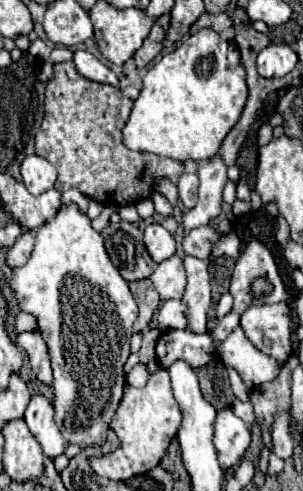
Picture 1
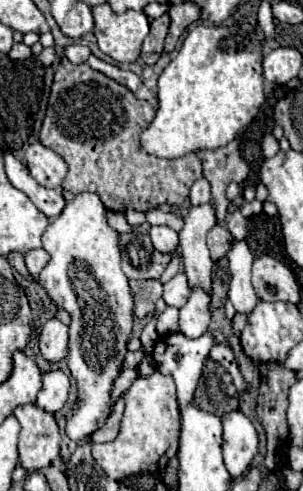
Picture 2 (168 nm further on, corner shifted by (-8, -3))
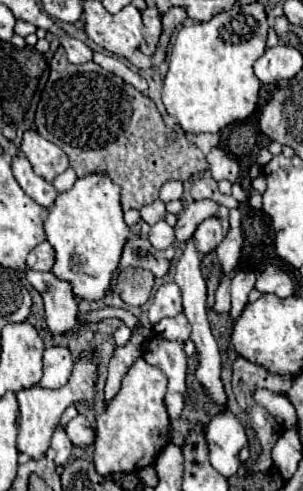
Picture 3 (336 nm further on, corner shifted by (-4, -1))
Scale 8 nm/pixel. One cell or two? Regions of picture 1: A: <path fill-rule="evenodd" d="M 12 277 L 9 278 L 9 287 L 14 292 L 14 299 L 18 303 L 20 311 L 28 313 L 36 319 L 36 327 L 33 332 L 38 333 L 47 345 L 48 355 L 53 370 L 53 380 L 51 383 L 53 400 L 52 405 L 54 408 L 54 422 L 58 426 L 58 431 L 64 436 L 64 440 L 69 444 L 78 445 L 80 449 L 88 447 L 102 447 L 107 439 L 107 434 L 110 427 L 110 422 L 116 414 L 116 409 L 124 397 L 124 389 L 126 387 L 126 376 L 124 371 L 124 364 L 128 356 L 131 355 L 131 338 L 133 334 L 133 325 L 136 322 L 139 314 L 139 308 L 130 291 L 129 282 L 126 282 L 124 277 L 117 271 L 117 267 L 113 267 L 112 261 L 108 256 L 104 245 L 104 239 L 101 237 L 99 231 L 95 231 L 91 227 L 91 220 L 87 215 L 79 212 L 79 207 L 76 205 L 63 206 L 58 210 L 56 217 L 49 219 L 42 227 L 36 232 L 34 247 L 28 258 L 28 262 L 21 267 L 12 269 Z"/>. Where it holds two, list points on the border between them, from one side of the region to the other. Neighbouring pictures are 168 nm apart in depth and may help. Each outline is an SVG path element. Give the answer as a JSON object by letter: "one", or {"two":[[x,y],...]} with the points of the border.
{"A":"one"}

